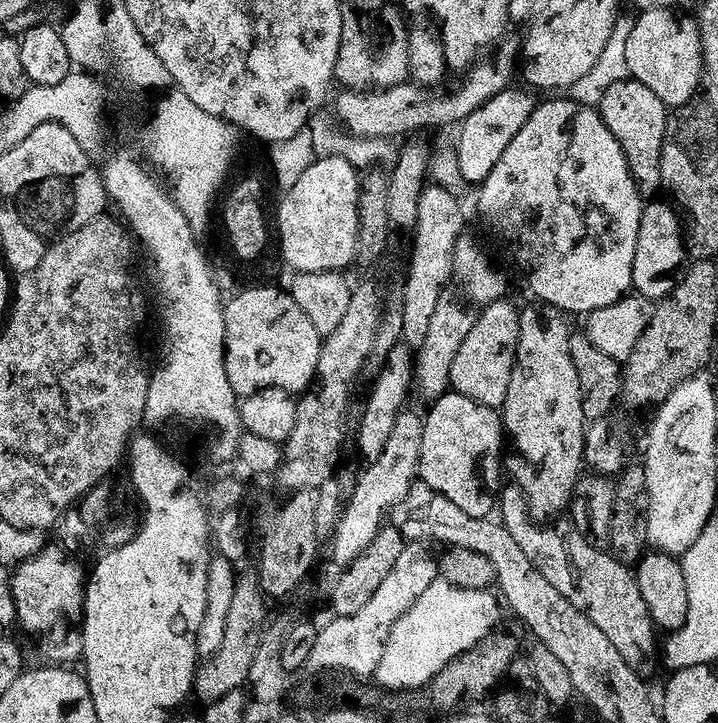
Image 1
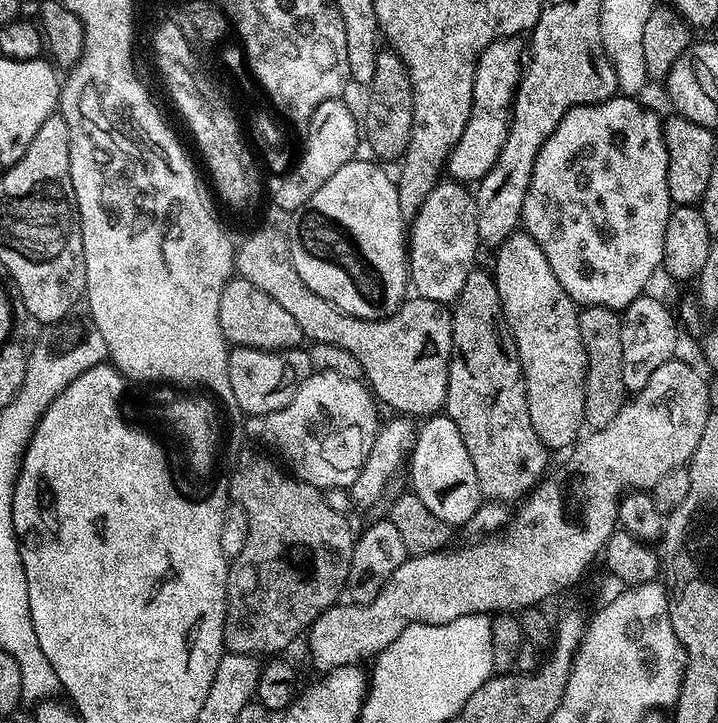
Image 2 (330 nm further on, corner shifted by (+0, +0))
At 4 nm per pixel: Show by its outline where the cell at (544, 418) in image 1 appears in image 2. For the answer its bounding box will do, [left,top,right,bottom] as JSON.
[494,232,588,449]

